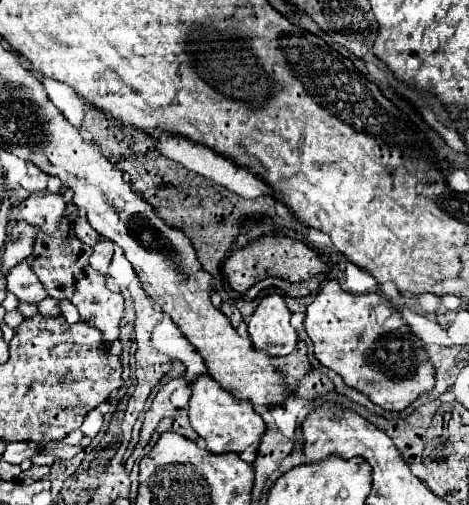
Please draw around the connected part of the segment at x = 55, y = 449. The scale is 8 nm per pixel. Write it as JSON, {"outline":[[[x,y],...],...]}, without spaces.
{"outline":[[[48,443],[48,445],[44,445],[42,447],[42,453],[50,453],[50,455],[54,455],[54,457],[62,457],[62,459],[70,459],[70,457],[74,457],[76,453],[80,453],[82,451],[82,445],[78,443],[78,445],[66,445],[66,443]]]}

